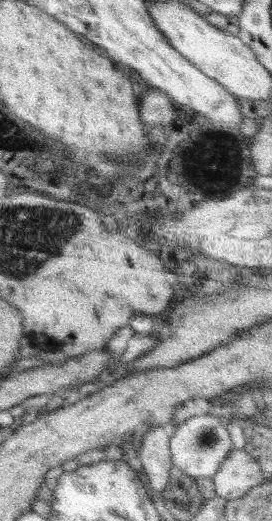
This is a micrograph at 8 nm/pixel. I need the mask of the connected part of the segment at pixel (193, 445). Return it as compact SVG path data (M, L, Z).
M214 410L181 422L170 437L172 464L193 479L211 478L234 449L225 422Z

